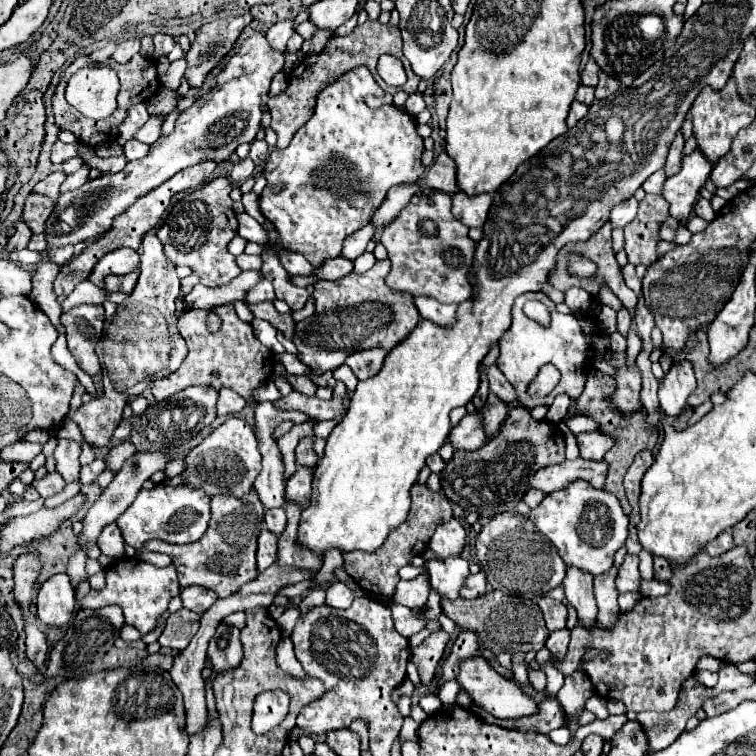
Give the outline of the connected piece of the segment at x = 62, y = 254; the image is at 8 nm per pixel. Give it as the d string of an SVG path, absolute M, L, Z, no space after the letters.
M66 245L66 247L58 247L58 249L54 249L54 251L50 253L50 257L52 257L52 261L56 261L58 265L64 265L64 263L68 263L68 261L72 259L74 253L76 253L74 247L72 247L72 245Z

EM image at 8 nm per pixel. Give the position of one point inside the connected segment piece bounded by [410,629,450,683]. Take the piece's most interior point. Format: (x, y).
(426, 657)

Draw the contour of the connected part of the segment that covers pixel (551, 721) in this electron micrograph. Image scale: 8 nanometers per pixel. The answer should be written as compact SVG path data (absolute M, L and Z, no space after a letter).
M556 697L540 701L540 713L530 715L530 717L520 717L516 721L512 719L502 719L498 721L502 727L508 729L518 729L518 731L536 731L542 735L548 735L552 729L562 727L566 721L566 713L562 713L562 705L558 705Z

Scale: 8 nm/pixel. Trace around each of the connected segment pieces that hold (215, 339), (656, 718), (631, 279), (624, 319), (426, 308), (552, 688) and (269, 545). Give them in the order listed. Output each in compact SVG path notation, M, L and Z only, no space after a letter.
M232 303L216 307L216 313L222 317L222 329L218 333L210 333L206 329L206 319L208 319L206 309L188 309L178 319L178 331L188 345L188 355L178 371L152 383L152 395L156 401L166 401L174 393L192 385L206 385L214 389L222 389L222 387L234 389L250 405L254 405L252 391L272 375L274 353L256 339L250 323L238 319Z
M688 681L682 685L682 693L678 699L678 705L668 711L668 713L654 713L654 711L644 711L638 713L638 723L642 729L646 729L646 737L650 739L650 753L666 749L672 741L680 737L680 733L686 729L686 721L694 717L694 713L702 707L702 701L706 699L704 689L700 687L690 687L688 693Z
M626 265L626 267L622 269L622 273L624 273L624 281L626 281L626 285L630 285L630 289L634 289L636 293L641 293L642 280L636 275L634 265Z
M626 309L618 311L618 333L620 333L622 337L626 337L628 331L630 331L630 327L632 327L632 317L630 317L630 313L628 313Z
M414 297L414 305L420 313L420 317L434 321L436 325L448 327L456 321L456 307L458 305L444 305L440 301L434 301L432 297Z
M550 665L542 667L542 671L544 671L546 677L548 677L548 687L546 687L546 691L548 691L550 695L556 695L556 693L560 691L560 687L564 685L564 677L562 677L554 667L550 667Z
M262 529L260 537L258 537L258 571L268 569L274 561L276 561L276 553L278 553L278 539L274 533L268 533L266 529Z

